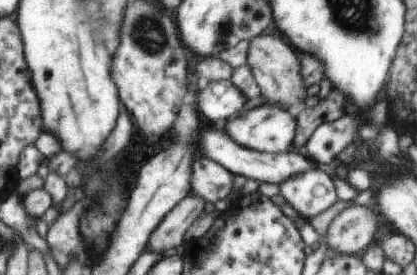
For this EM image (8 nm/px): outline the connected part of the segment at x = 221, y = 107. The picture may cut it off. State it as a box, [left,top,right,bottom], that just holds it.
[198,80,249,125]

